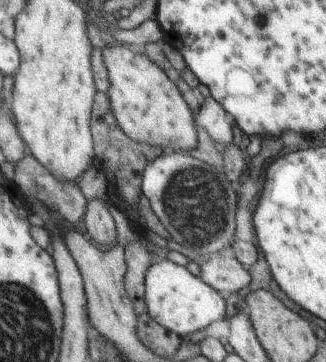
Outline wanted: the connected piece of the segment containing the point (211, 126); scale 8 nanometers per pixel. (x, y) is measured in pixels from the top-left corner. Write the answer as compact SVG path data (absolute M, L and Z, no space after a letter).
M210 96L203 101L199 108L195 124L200 126L214 143L217 143L218 148L219 145L231 143L231 118L223 108Z

